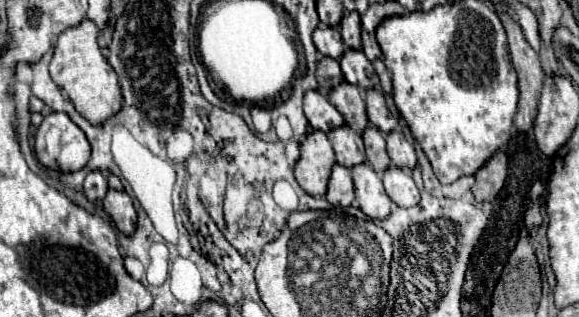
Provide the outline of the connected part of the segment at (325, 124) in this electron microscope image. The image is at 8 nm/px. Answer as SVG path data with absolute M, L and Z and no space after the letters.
M307 90L307 92L305 92L303 110L305 110L305 116L307 116L309 124L311 124L315 130L329 132L329 130L339 128L339 126L345 124L341 112L327 100L327 96L321 94L319 90Z

